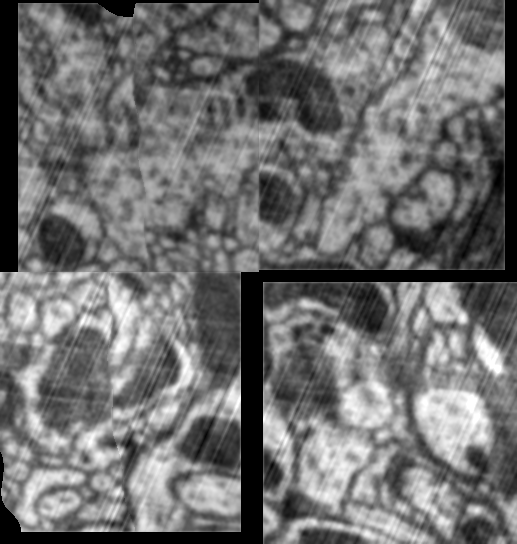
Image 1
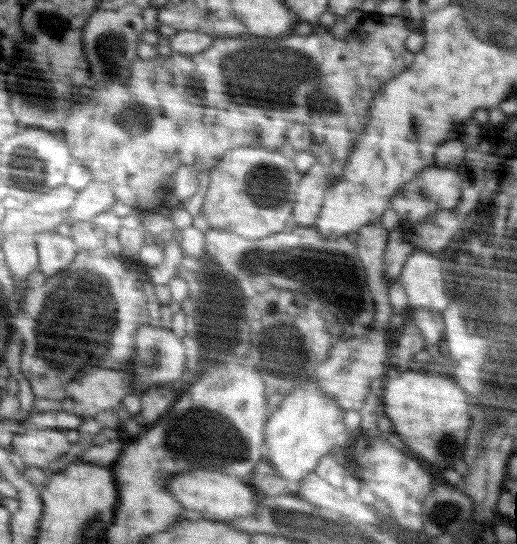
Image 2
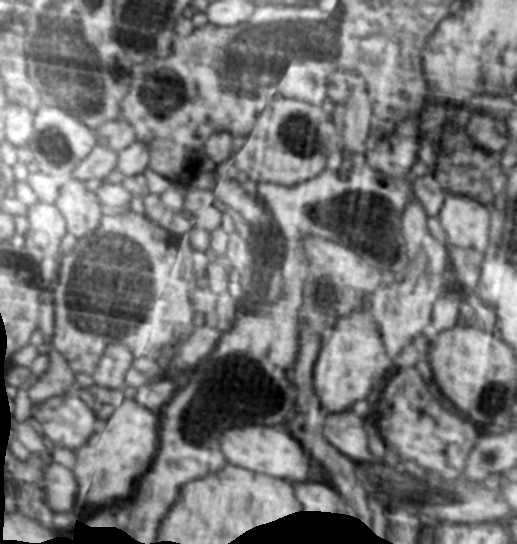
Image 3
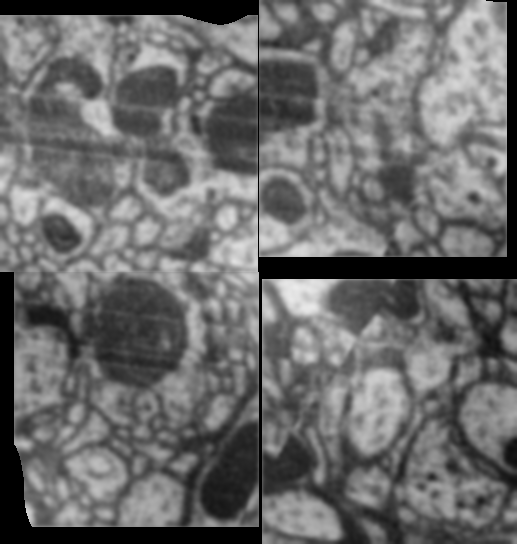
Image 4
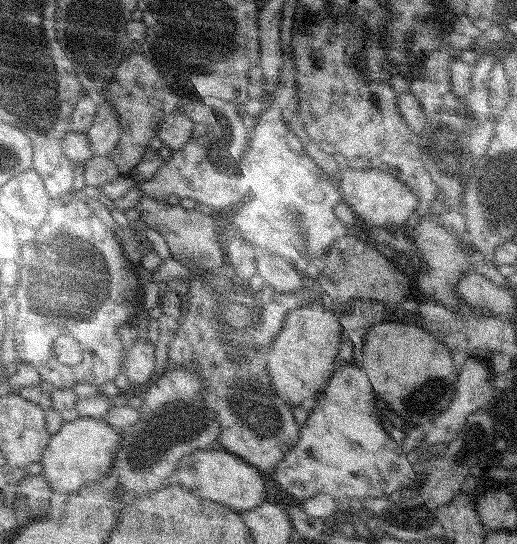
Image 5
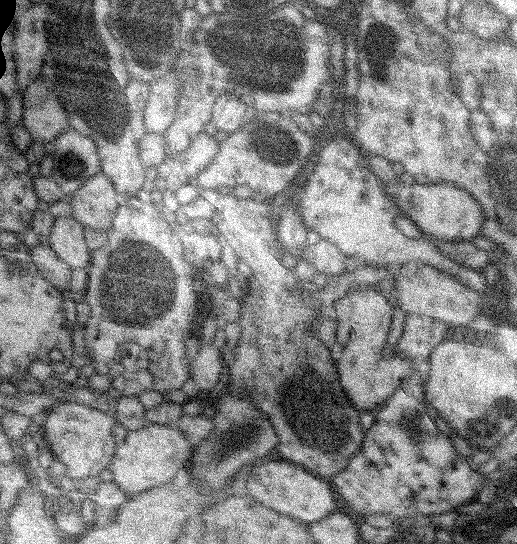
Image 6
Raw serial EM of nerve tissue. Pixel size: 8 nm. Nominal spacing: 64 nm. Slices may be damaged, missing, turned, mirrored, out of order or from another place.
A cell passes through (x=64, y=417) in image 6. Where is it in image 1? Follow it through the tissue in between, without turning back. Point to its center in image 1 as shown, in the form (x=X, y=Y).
(x=57, y=504)

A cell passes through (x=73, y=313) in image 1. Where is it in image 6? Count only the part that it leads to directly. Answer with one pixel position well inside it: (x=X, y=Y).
(x=94, y=204)

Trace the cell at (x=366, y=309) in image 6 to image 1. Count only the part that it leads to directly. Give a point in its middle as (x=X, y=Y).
(x=329, y=456)

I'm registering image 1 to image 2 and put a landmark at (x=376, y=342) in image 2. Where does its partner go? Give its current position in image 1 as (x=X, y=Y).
(x=402, y=359)

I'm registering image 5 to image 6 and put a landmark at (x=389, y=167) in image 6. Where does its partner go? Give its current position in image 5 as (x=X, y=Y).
(x=322, y=148)

